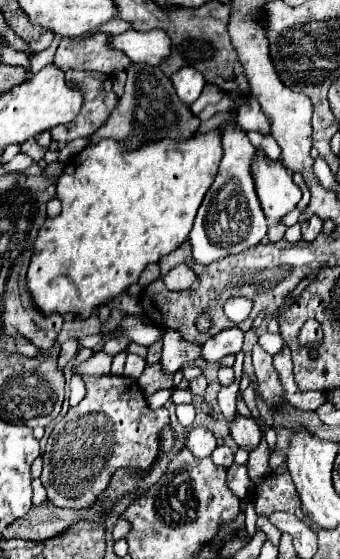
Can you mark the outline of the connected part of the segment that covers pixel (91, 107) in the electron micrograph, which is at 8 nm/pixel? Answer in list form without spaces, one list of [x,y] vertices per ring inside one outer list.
[[[66,70],[66,80],[70,84],[78,84],[84,92],[84,106],[76,120],[68,124],[60,124],[50,130],[52,138],[66,144],[70,140],[76,140],[80,136],[94,134],[114,112],[118,104],[118,96],[112,90],[112,76],[104,72],[92,72],[92,70]]]

